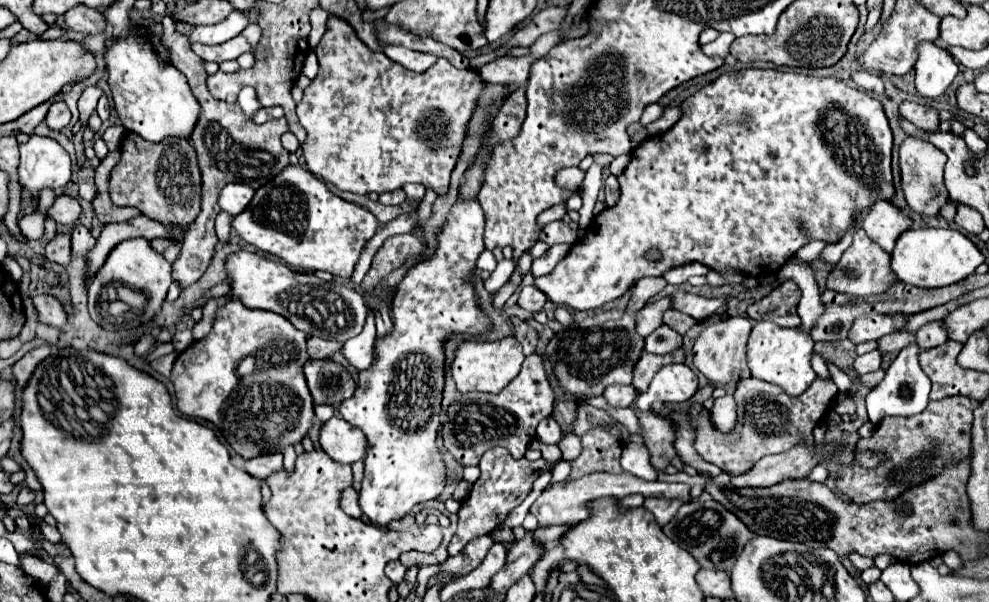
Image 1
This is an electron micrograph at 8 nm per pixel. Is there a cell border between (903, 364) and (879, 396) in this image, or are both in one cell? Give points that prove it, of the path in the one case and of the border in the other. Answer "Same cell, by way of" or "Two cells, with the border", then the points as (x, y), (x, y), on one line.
Same cell, by way of (894, 379)

